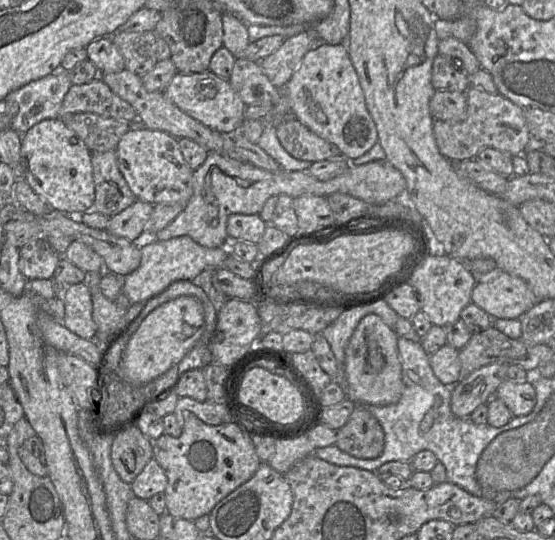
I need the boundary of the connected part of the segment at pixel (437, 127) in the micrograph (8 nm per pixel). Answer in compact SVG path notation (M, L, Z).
M469 87L465 92L467 98L467 112L465 119L457 122L442 121L434 119L433 132L435 141L440 153L452 162L476 159L480 151L485 148L494 148L511 156L521 155L525 152L525 147L531 138L522 107L514 104L503 95L490 94L486 91Z

